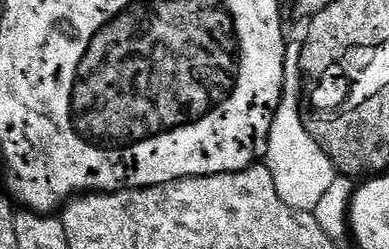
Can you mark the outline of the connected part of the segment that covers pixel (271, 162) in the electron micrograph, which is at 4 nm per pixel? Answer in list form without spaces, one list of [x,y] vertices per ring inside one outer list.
[[[296,47],[285,49],[285,90],[277,107],[275,118],[271,122],[269,139],[263,145],[263,163],[271,170],[271,178],[275,178],[275,190],[279,190],[279,198],[300,212],[313,212],[315,206],[327,194],[335,175],[331,158],[323,154],[319,142],[311,138],[311,134],[303,126],[301,117],[301,61]]]

